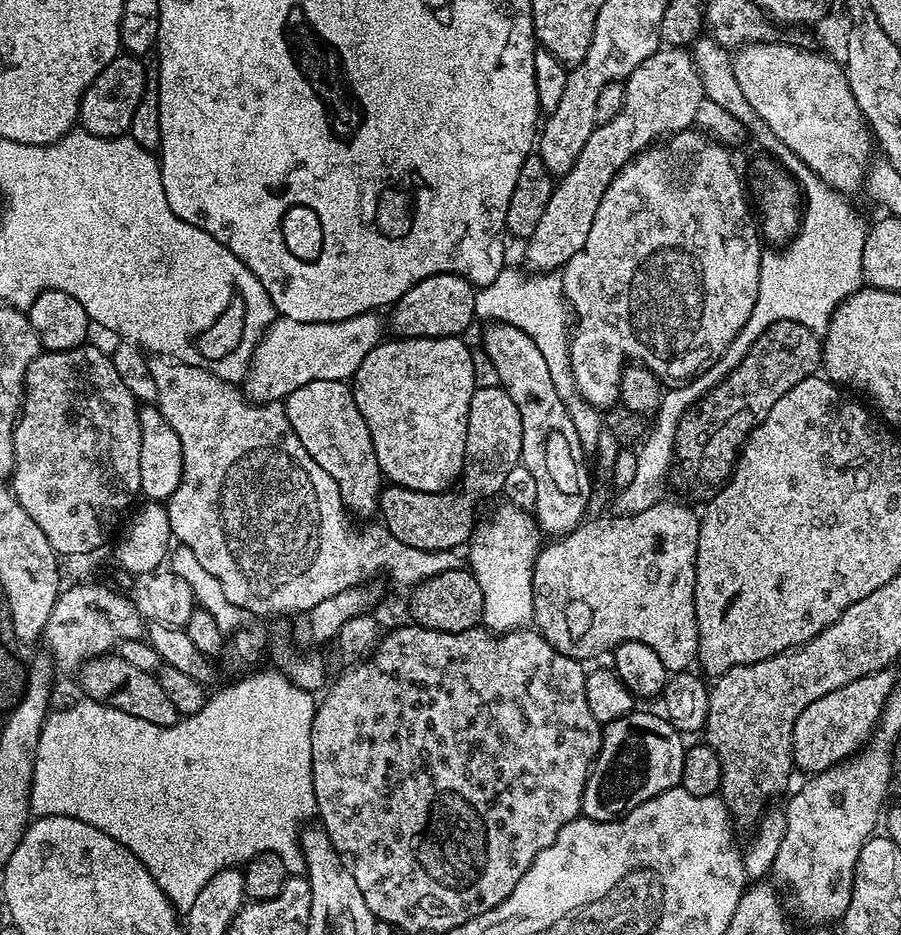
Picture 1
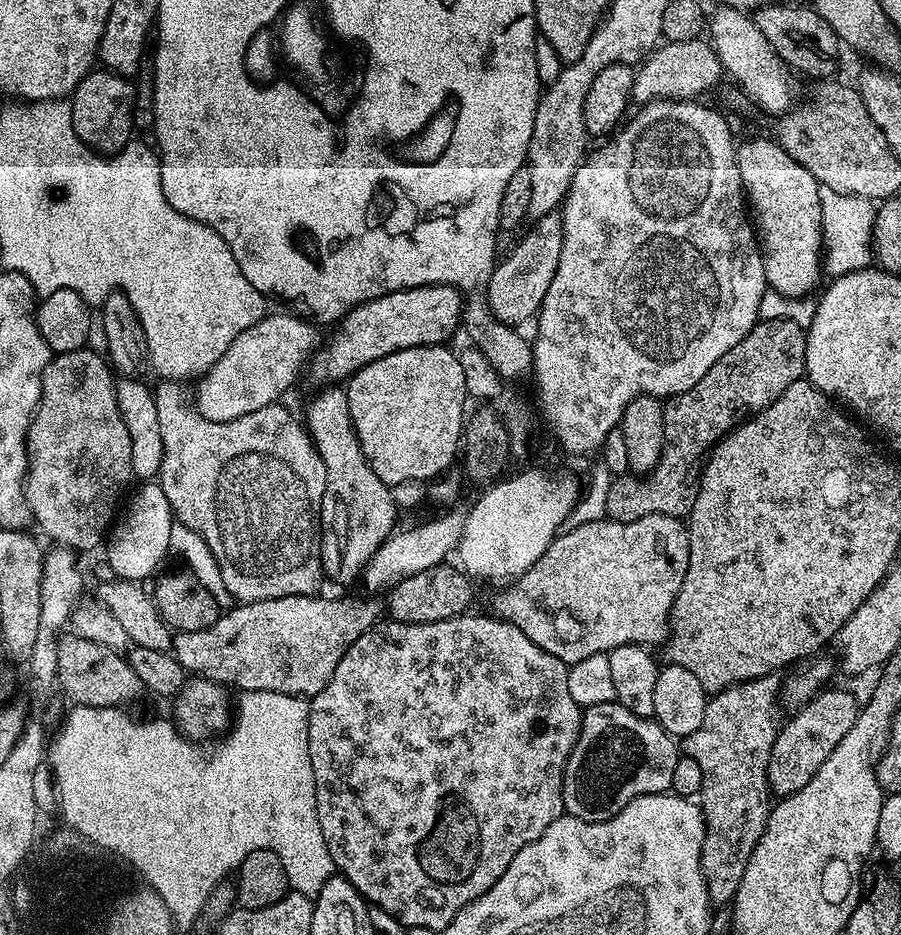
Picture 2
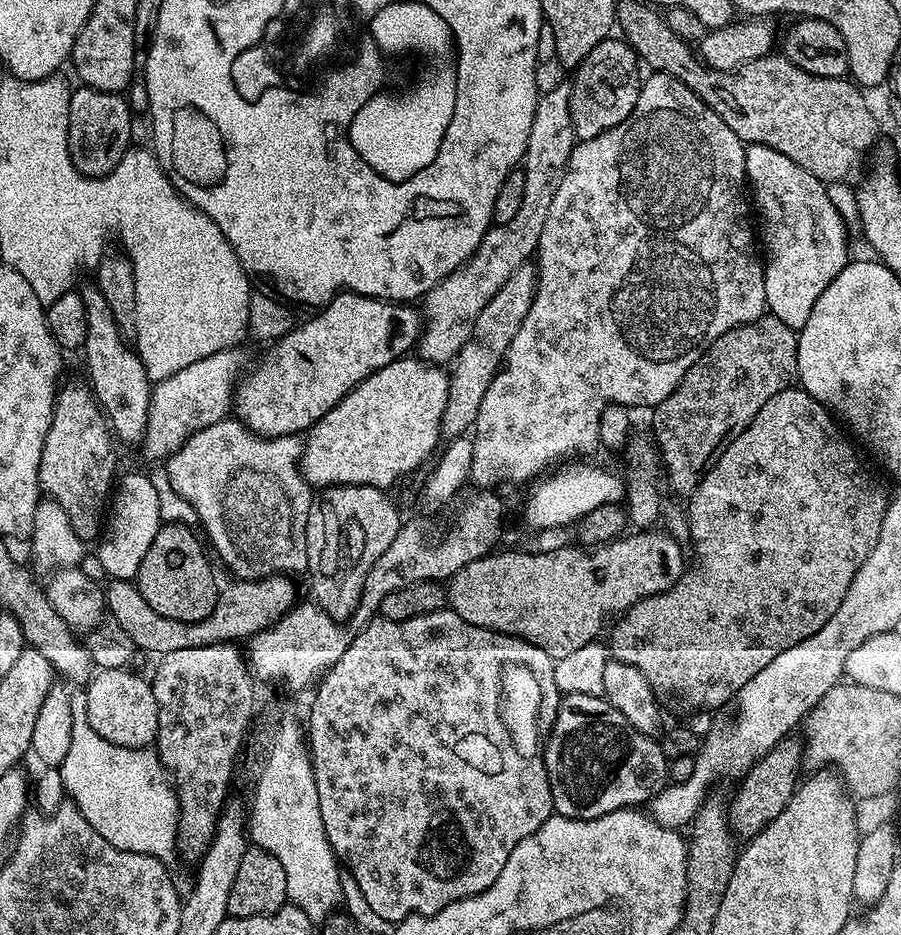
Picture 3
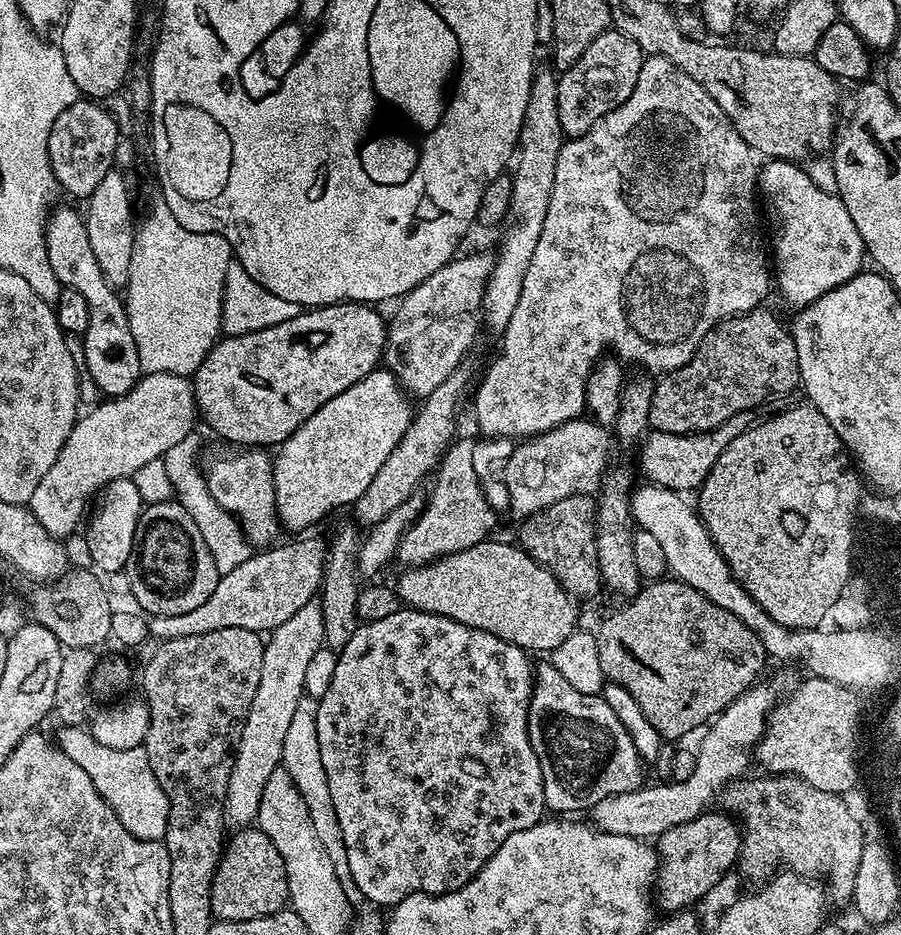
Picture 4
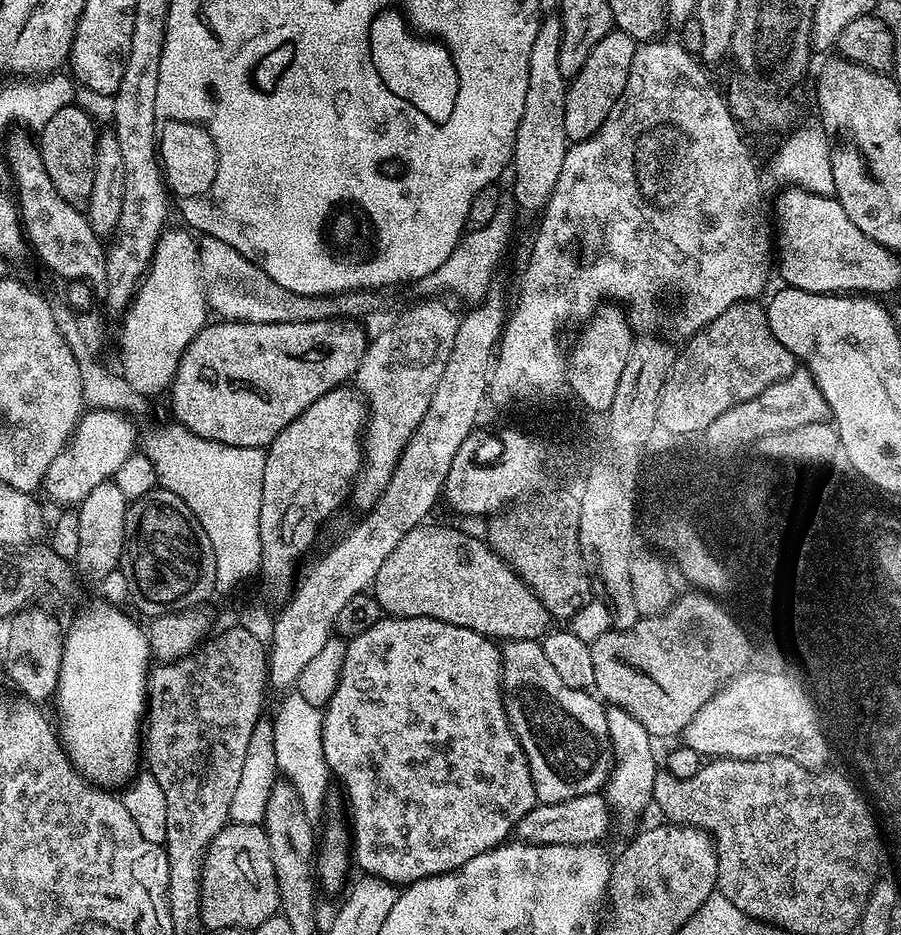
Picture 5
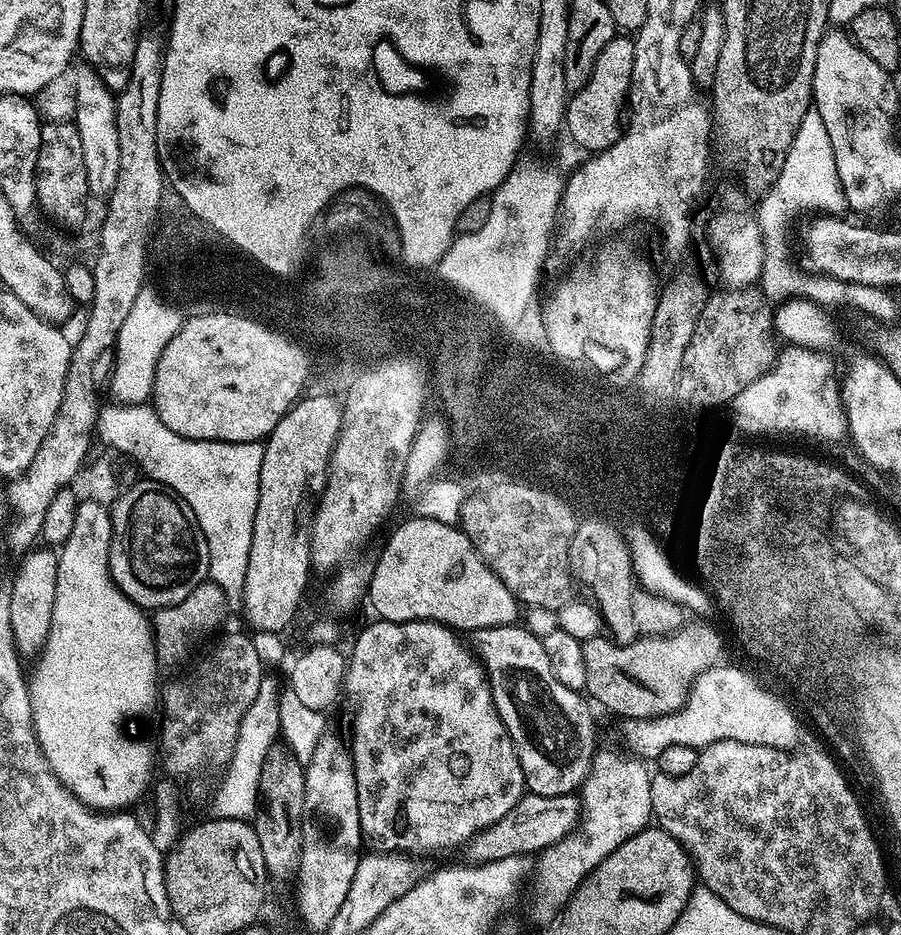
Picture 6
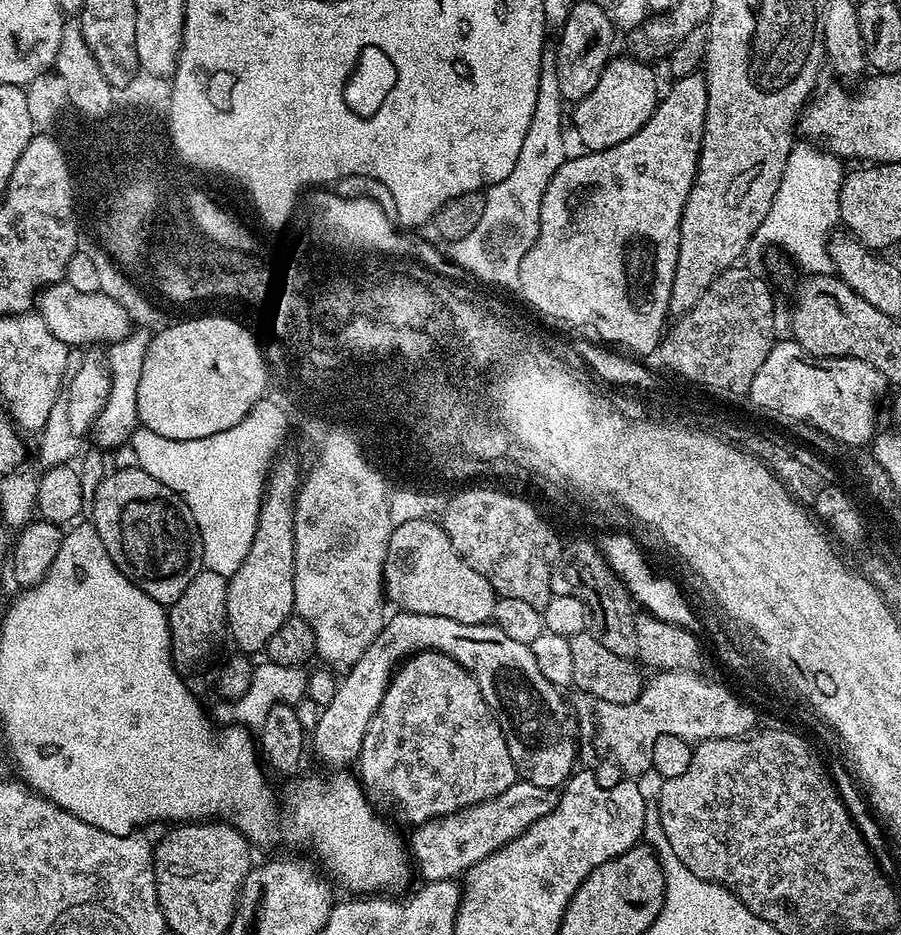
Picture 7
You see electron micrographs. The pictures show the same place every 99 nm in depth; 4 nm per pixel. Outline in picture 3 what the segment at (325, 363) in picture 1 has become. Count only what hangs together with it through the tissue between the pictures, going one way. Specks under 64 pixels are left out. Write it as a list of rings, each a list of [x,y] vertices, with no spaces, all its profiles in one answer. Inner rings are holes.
[[[233,346],[218,354],[210,354],[210,358],[194,362],[186,366],[186,370],[178,370],[178,374],[170,374],[170,378],[159,381],[153,387],[142,441],[142,449],[150,459],[163,461],[176,452],[193,432],[214,426],[229,415],[238,377],[245,367],[244,356],[238,349]]]

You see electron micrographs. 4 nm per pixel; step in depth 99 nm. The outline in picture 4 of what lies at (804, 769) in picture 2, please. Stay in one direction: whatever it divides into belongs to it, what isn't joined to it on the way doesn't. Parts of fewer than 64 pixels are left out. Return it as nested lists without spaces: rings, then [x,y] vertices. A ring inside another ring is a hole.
[[[709,810],[704,815],[674,826],[658,837],[658,867],[654,881],[654,900],[664,914],[691,909],[740,859],[741,831],[731,815]]]

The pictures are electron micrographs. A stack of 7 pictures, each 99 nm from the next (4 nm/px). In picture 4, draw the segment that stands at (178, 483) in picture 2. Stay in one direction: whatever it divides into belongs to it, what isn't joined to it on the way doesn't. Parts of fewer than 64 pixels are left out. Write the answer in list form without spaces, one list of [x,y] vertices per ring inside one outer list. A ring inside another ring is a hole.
[[[240,450],[237,456],[220,456],[212,460],[204,472],[204,481],[210,494],[222,510],[226,510],[240,522],[249,544],[263,550],[277,543],[276,535],[282,532],[280,519],[276,517],[274,498],[273,457],[264,450]]]

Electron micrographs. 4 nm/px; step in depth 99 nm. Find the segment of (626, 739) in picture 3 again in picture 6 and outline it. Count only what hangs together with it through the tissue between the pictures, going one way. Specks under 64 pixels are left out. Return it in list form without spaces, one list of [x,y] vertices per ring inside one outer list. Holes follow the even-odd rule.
[[[519,623],[474,630],[470,633],[470,648],[484,666],[494,706],[514,742],[518,762],[524,771],[525,789],[543,796],[573,795],[592,771],[592,760],[598,751],[596,720],[588,709],[589,701],[581,693],[562,686],[562,682],[554,678],[554,670],[550,670],[550,658],[546,658],[543,639],[528,632]]]

